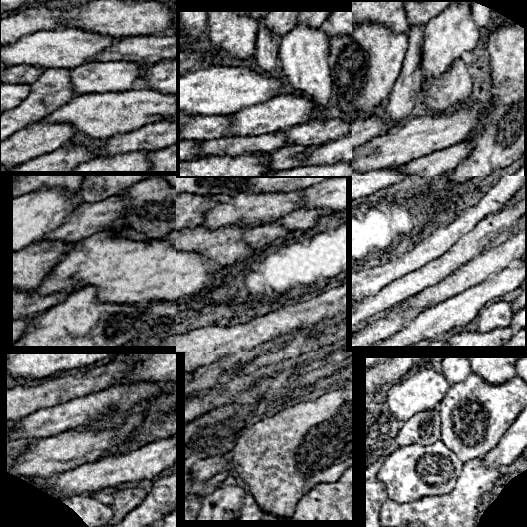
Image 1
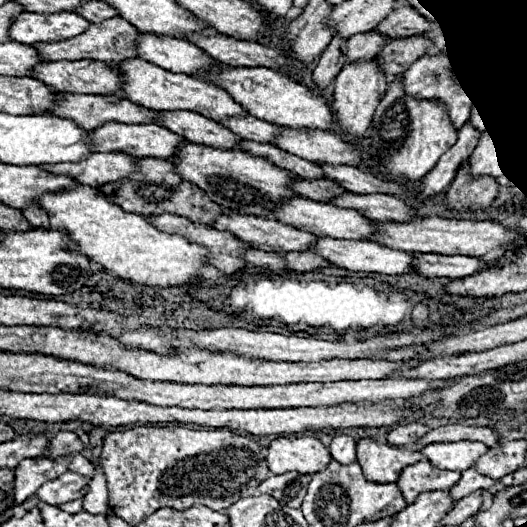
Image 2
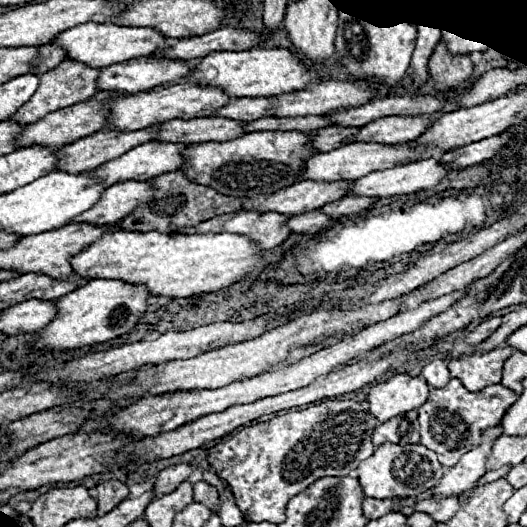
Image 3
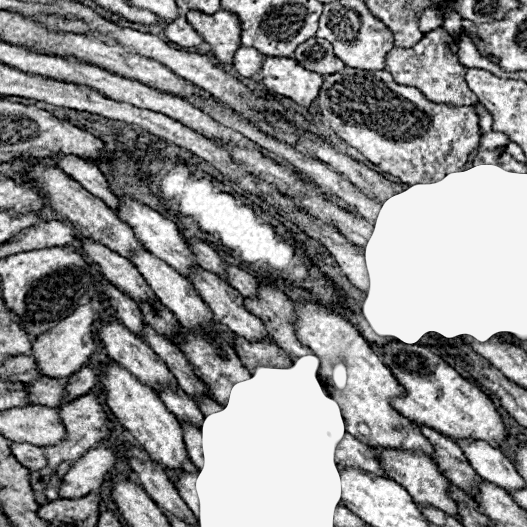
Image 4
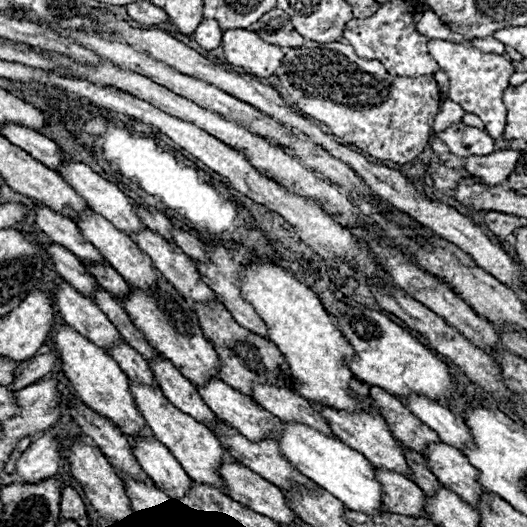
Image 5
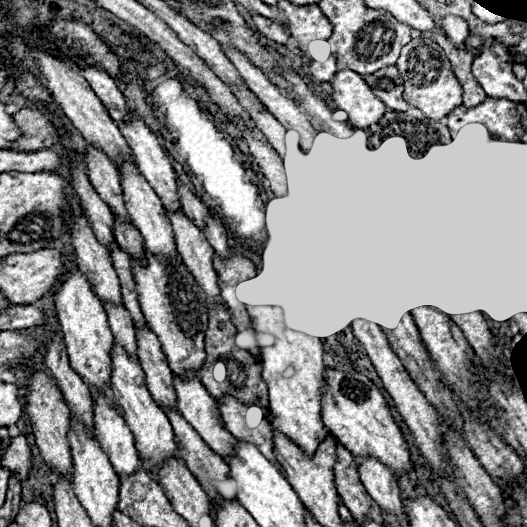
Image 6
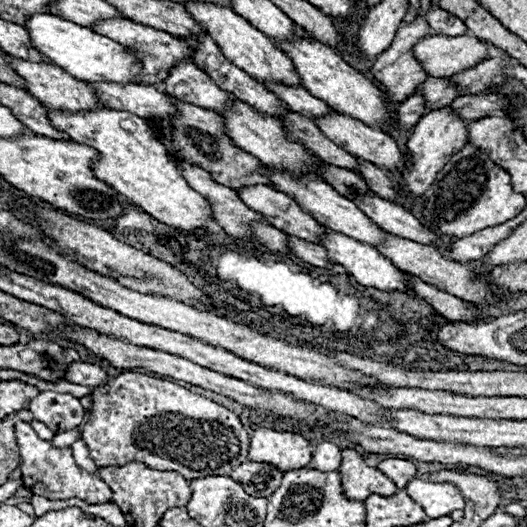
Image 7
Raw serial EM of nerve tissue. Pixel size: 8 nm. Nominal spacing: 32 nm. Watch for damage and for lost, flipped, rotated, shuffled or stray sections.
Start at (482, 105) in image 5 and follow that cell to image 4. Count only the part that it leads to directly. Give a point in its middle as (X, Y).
(521, 111)

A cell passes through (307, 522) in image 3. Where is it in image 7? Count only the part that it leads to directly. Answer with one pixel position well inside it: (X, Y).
(143, 495)

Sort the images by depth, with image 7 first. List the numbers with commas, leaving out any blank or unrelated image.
7, 4, 1, 5, 2, 6, 3

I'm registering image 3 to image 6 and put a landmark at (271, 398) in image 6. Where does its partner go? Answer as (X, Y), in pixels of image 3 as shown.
(130, 236)

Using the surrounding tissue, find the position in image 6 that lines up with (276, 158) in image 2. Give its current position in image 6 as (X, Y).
(135, 299)

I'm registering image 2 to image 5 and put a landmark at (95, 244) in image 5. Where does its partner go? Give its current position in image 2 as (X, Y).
(336, 210)

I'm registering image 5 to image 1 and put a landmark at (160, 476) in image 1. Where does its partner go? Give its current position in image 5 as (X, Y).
(462, 209)

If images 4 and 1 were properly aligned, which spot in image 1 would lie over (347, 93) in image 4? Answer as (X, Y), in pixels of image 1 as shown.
(375, 433)

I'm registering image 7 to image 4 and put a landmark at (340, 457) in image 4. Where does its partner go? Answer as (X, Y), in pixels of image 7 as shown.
(145, 93)

